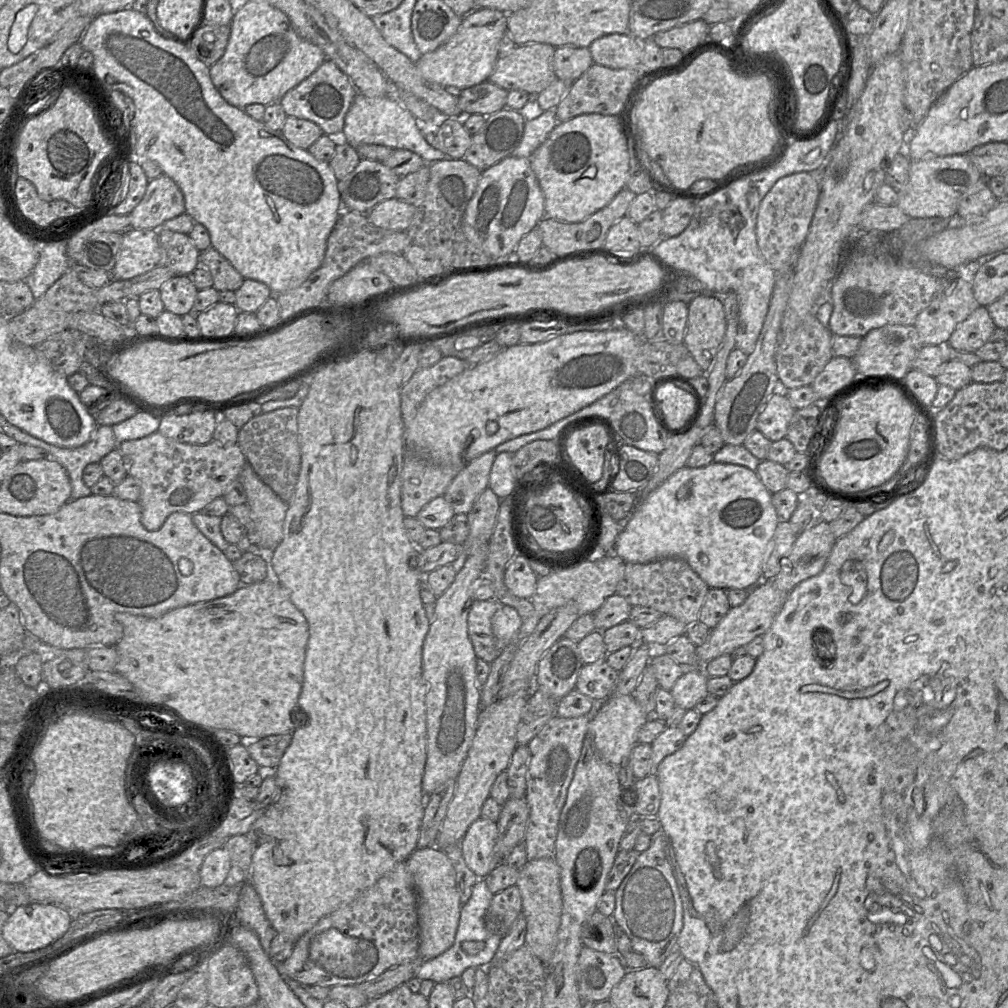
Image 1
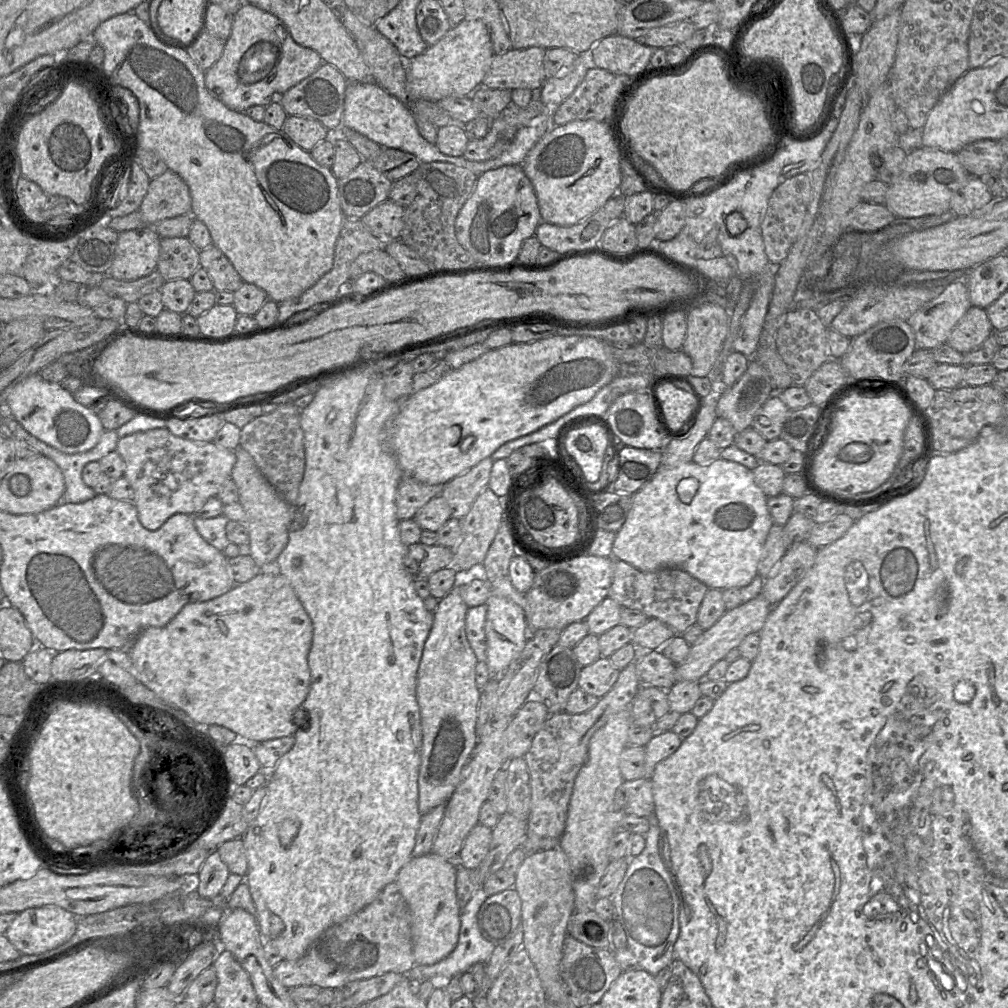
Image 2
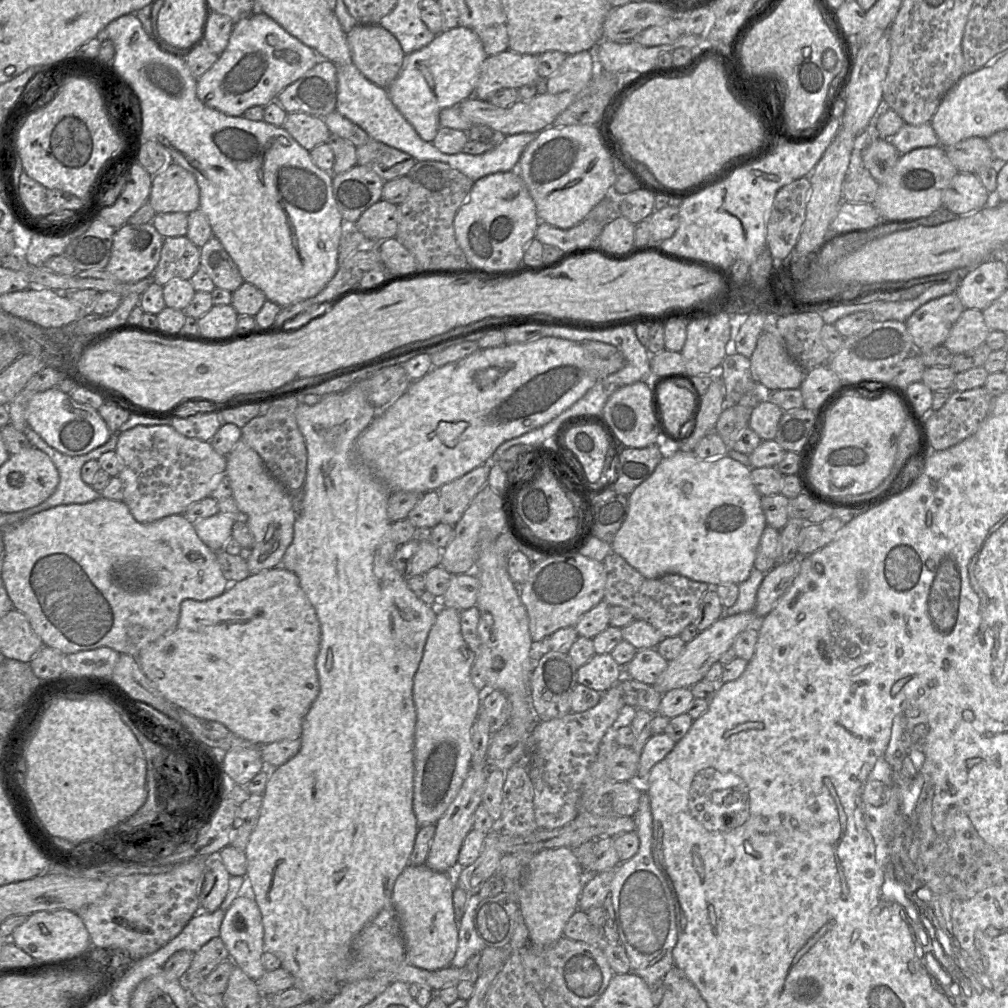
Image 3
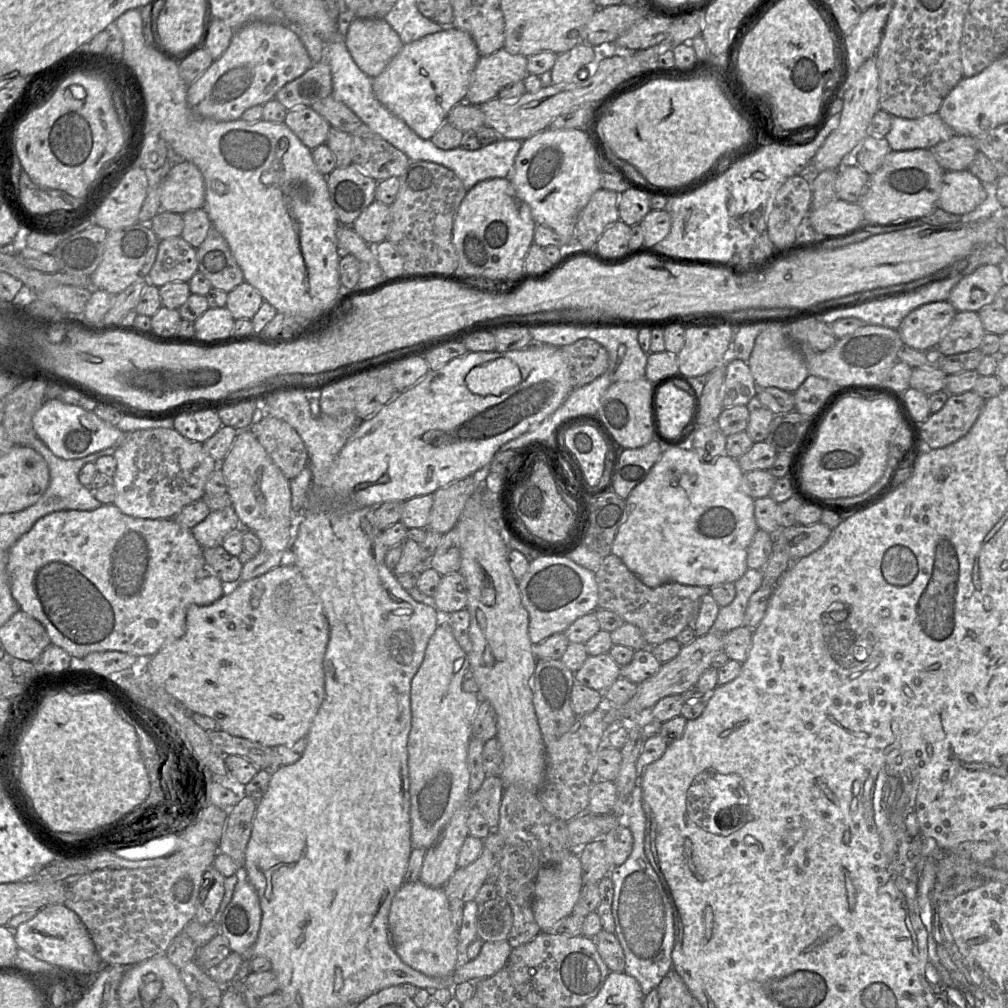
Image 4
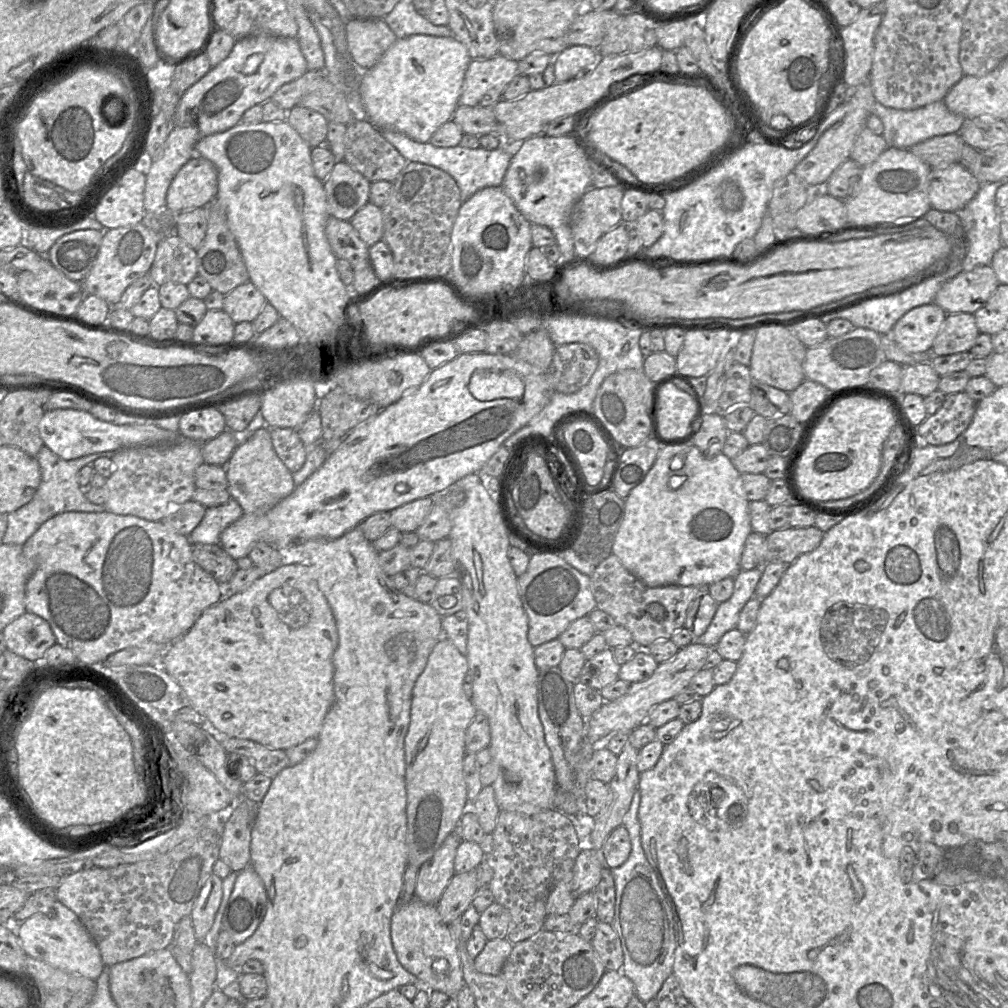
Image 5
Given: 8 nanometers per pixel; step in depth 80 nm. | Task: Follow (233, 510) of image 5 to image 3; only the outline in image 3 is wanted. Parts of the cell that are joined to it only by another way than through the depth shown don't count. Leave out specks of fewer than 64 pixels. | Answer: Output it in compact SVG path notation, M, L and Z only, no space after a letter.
M218 512L192 524L201 541L212 551L217 552L232 538L232 527L236 520L237 516L233 514Z

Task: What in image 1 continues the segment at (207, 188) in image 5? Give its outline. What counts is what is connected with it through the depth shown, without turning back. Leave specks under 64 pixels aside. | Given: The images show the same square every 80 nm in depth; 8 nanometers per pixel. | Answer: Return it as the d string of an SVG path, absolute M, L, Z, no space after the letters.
M162 174L148 182L139 204L130 212L133 229L159 230L163 223L185 213L184 196L177 184Z

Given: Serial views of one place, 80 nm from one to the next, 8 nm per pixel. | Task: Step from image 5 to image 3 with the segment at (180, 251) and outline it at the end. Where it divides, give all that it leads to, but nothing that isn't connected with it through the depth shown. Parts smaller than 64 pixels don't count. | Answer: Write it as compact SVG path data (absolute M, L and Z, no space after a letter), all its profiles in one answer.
M186 236L164 238L160 258L151 274L154 283L165 285L173 279L190 280L200 266L200 248Z

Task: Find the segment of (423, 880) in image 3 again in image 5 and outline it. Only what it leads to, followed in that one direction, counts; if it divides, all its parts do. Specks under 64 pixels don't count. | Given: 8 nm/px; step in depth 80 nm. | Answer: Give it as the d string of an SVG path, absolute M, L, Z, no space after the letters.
M416 897L407 903L399 903L391 919L391 940L399 962L419 979L421 987L429 991L438 990L449 997L455 997L466 985L456 942L450 933L448 925L442 921L435 904L424 903Z

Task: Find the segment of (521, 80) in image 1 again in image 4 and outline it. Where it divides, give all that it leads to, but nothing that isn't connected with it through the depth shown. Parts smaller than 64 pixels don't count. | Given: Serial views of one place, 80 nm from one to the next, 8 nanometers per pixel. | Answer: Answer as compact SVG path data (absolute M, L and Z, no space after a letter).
M504 48L488 56L480 56L471 77L465 102L481 105L497 98L505 86L524 80L529 75L527 57L511 54Z

